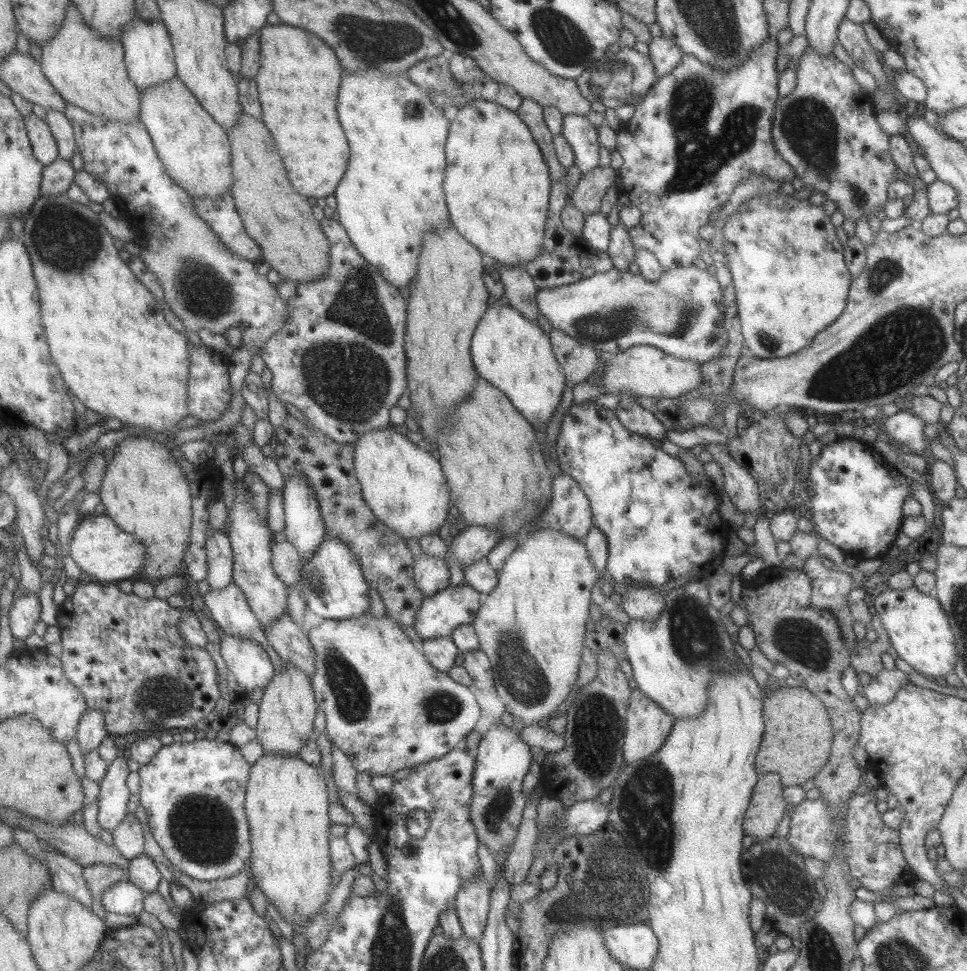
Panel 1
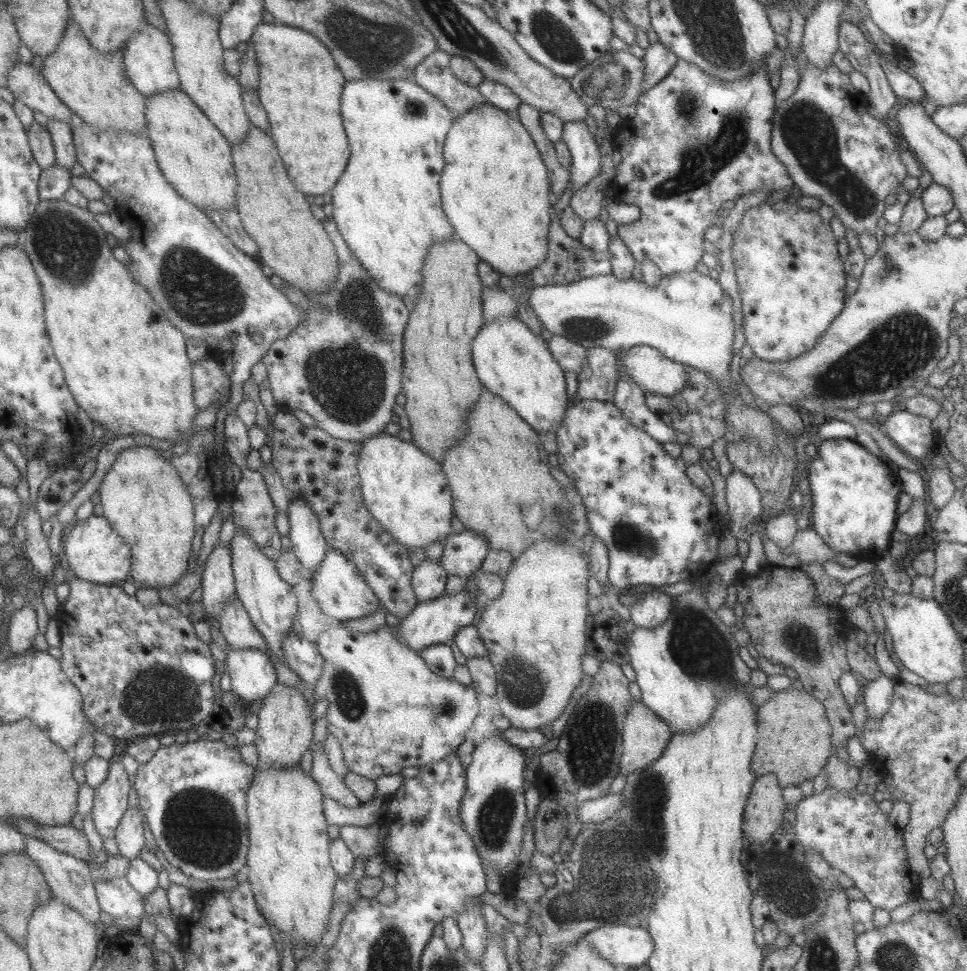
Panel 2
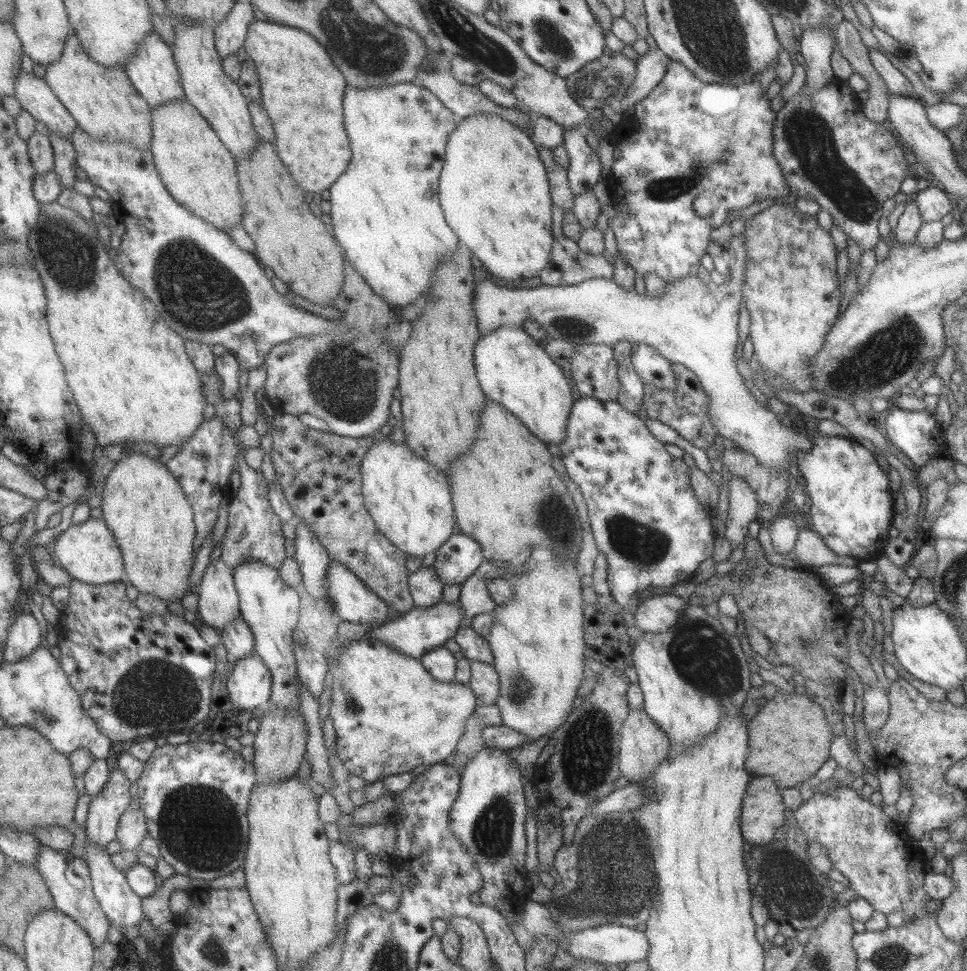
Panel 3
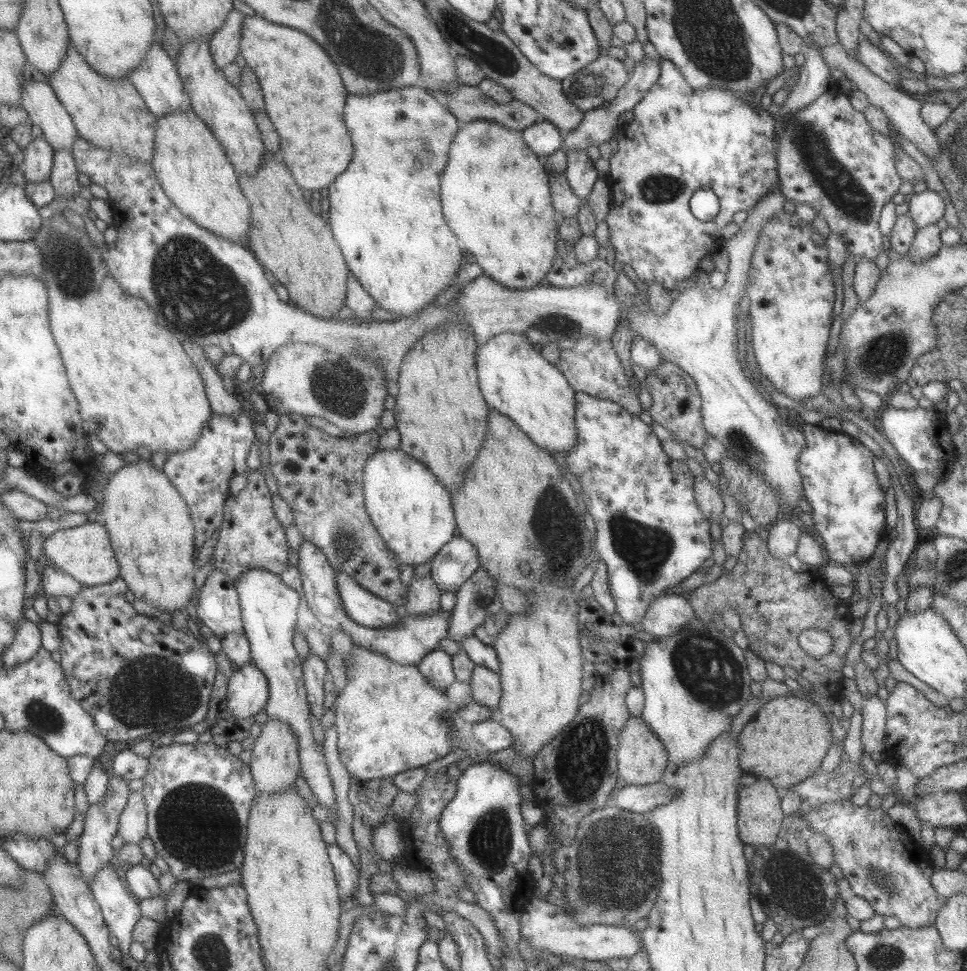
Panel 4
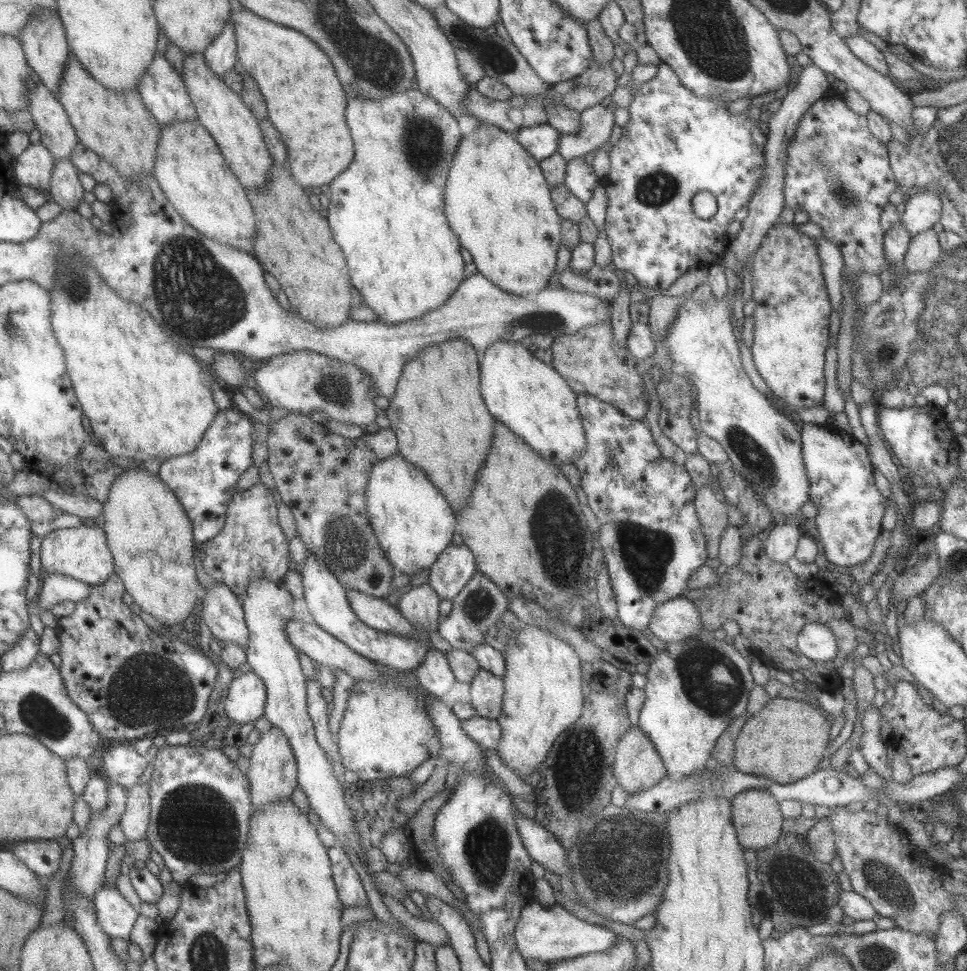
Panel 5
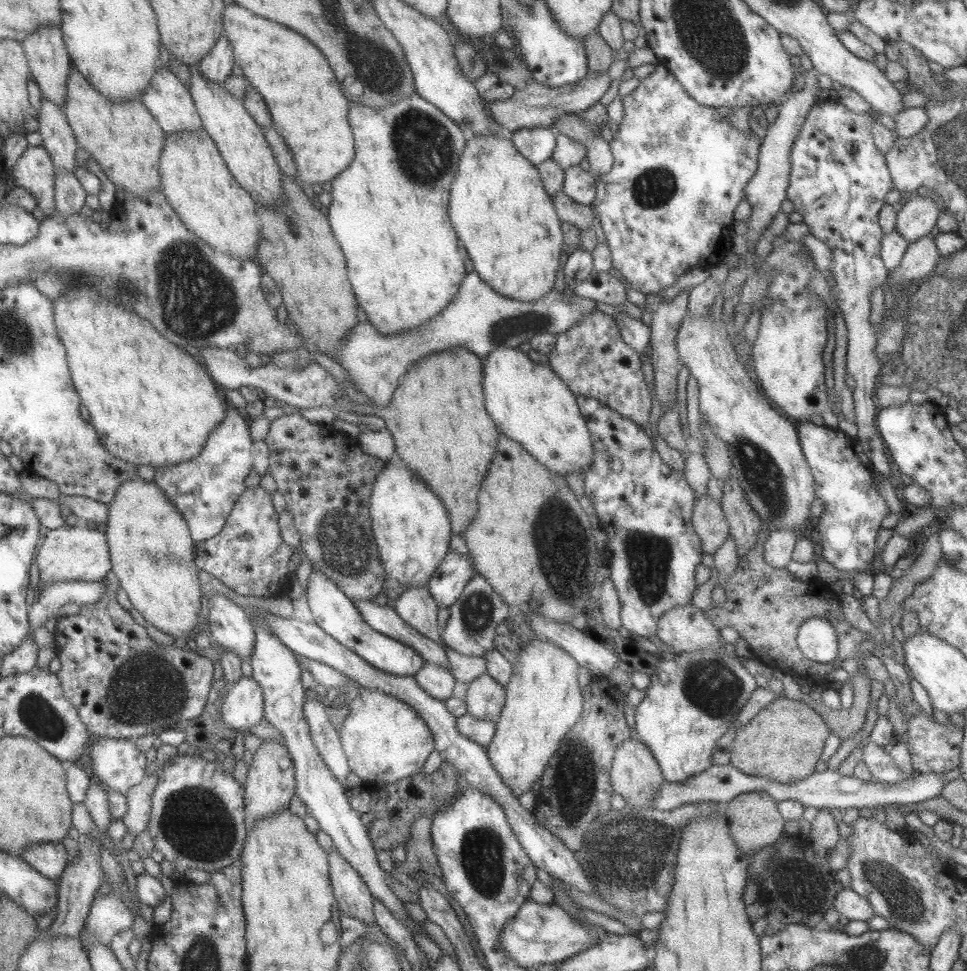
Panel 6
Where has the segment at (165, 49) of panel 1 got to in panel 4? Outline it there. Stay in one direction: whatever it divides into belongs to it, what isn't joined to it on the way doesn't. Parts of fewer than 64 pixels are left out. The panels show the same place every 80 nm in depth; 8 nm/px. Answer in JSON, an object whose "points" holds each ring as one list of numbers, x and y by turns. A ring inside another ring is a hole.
{"points":[[153,42,145,54,143,60,128,74,127,79,141,95,147,110,156,117,163,116,166,112,192,110,189,97,179,78,176,63,163,51,162,45]]}

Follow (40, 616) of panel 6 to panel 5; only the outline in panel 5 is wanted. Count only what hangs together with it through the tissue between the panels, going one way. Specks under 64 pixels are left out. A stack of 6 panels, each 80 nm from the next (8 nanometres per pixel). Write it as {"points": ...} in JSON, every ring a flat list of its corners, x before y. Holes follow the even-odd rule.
{"points":[[48,574,43,580,41,591,37,593,37,610,50,610,64,600,81,602,87,600,90,584,75,580,69,575]]}

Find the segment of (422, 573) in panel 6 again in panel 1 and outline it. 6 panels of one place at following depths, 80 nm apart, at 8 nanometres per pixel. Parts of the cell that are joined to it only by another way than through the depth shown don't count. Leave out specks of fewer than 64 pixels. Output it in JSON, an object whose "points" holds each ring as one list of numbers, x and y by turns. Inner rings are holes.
{"points":[[391,428,363,433,353,446,353,466,362,499,385,527,404,541,438,533,448,522,450,490,439,462,430,452,409,442]]}

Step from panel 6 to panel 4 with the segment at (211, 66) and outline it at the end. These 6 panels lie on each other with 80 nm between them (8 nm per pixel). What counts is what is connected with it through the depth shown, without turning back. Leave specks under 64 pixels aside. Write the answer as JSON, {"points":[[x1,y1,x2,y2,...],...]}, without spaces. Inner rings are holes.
{"points":[[235,9,226,16,221,28,218,28,208,40,209,55,219,69,234,62,239,53,241,23,245,15]]}

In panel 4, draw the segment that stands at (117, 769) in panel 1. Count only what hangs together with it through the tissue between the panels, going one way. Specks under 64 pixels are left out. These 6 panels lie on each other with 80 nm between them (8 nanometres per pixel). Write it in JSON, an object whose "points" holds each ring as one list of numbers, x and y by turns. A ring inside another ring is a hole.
{"points":[[110,775,105,796,99,802,90,804,84,814,82,832,77,838,78,856,75,861,77,862,77,869,81,870,81,879,88,886,91,879,95,877,97,870,103,869,109,863,111,857,114,856,115,851,111,848,110,842,112,836,117,832,118,816,124,809,129,793,127,782,121,780,118,776]]}

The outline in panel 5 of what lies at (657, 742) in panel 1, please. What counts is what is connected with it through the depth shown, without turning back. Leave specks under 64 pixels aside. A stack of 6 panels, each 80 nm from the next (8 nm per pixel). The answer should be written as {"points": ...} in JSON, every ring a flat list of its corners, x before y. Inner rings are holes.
{"points":[[636,724,618,740,612,773,626,793,647,790,667,775,653,743]]}

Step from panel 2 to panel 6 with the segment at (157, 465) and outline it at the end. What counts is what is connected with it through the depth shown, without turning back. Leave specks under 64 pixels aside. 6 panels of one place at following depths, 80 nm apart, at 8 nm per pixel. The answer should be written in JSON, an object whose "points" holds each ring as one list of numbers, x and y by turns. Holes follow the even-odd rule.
{"points":[[136,476,125,480,117,488,113,502,108,505,107,510,104,534,110,556,110,570,118,578,121,590,126,592,133,608,141,614,147,624,171,634,174,640,188,632,196,632,200,626,197,618,201,610,201,591,197,578,198,568,194,563,195,543,191,540,189,528,177,509,152,480,145,481]]}

